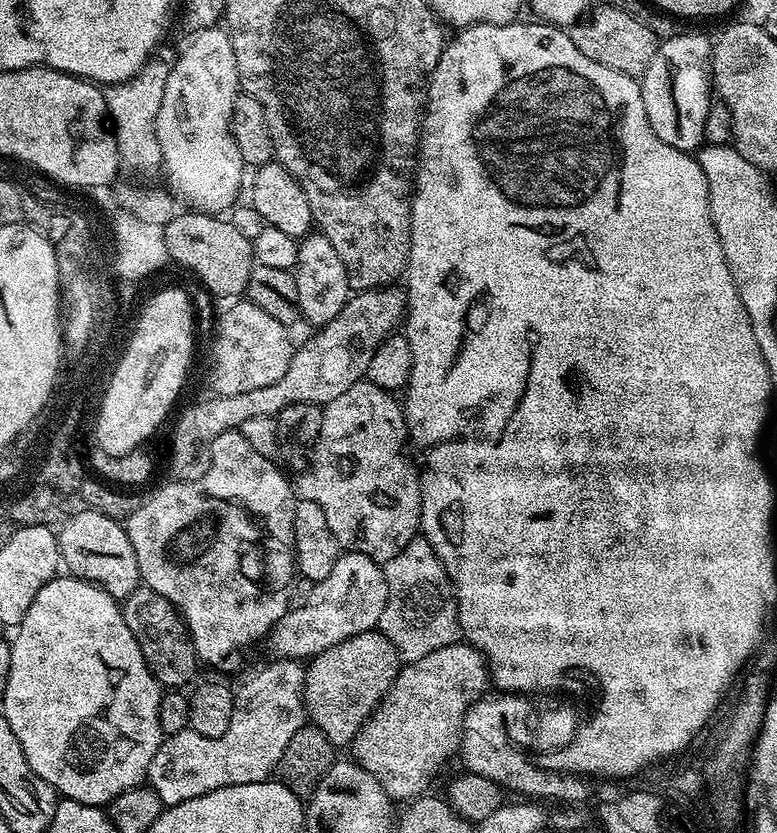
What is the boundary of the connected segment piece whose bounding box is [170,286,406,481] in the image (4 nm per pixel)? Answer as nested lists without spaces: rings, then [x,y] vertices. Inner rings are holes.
[[[389,286],[349,295],[346,306],[342,306],[342,310],[338,310],[330,322],[321,325],[308,342],[293,351],[290,365],[278,382],[241,394],[214,394],[188,407],[177,420],[170,443],[174,458],[180,460],[180,476],[185,477],[186,481],[202,478],[210,459],[208,445],[218,434],[239,429],[246,419],[275,416],[286,406],[298,402],[321,406],[329,404],[363,379],[378,346],[388,335],[395,333],[406,319],[406,296],[398,289]]]

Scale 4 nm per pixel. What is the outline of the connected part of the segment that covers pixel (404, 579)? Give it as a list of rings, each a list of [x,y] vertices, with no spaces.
[[[418,534],[406,542],[406,546],[382,567],[388,583],[388,597],[378,630],[390,638],[390,642],[394,642],[401,661],[426,658],[426,654],[434,654],[434,650],[442,650],[442,646],[457,643],[461,630],[456,591],[452,588],[438,554],[434,554],[434,546],[430,546],[425,536]]]

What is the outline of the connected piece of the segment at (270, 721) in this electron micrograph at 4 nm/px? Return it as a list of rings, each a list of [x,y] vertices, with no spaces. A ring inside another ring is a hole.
[[[283,658],[273,659],[273,664],[268,664],[261,670],[257,676],[252,676],[244,684],[244,689],[238,692],[236,696],[236,705],[234,706],[234,718],[230,718],[230,730],[226,730],[226,734],[222,734],[222,738],[202,738],[202,734],[198,734],[192,728],[183,728],[178,734],[173,736],[164,736],[158,746],[158,754],[154,754],[154,762],[150,762],[148,774],[146,777],[147,787],[156,791],[161,805],[171,806],[181,804],[182,802],[190,802],[190,798],[202,798],[202,794],[210,794],[214,790],[222,790],[226,786],[242,786],[250,782],[262,782],[269,779],[277,771],[279,760],[285,753],[286,746],[290,743],[290,738],[306,723],[306,713],[304,710],[304,669],[305,665],[298,660],[286,660]]]

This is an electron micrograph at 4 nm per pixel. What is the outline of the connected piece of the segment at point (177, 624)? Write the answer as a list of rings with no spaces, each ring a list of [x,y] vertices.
[[[141,586],[122,601],[122,611],[126,626],[130,626],[130,634],[134,634],[142,650],[142,658],[146,658],[146,666],[157,682],[168,690],[183,689],[183,684],[191,685],[198,667],[195,646],[188,627],[172,603],[158,595],[153,588]]]

